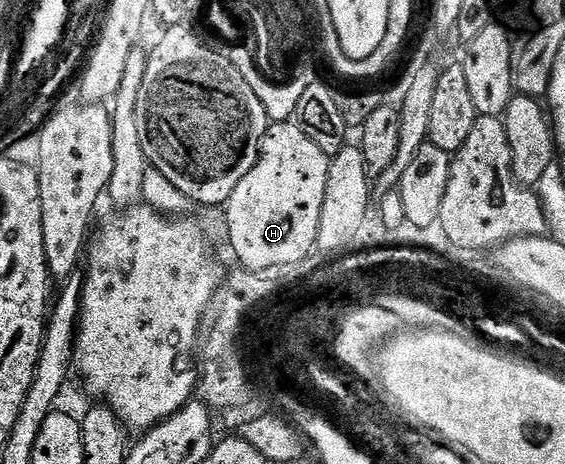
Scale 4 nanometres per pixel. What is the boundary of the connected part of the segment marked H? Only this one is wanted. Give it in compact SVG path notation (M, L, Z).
M289 122L289 124L273 123L264 132L264 137L260 140L260 153L250 170L250 174L246 174L246 178L242 178L242 182L238 182L238 186L234 186L234 194L230 194L226 205L226 211L228 211L228 240L232 243L233 254L241 260L239 263L248 271L264 273L268 267L286 266L288 263L298 262L300 259L306 259L316 248L318 222L322 214L322 202L326 198L326 178L328 177L328 165L330 163L329 153L324 153L316 144L319 143L295 122Z

